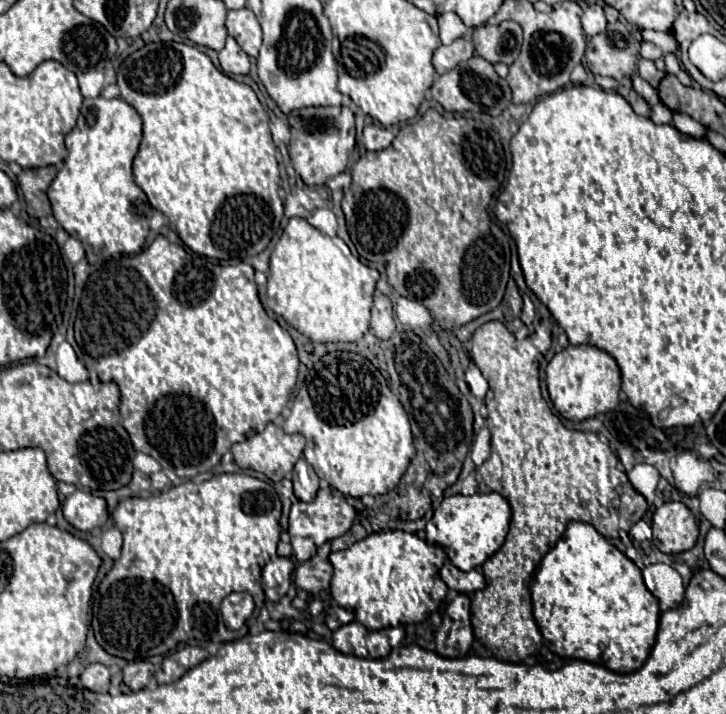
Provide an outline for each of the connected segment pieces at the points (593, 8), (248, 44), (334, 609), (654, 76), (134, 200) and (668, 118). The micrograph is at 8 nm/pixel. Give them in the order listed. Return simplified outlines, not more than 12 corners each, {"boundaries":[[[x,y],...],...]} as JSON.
{"boundaries":[[[590,5],[582,15],[586,35],[606,29],[606,17],[600,5]],[[244,7],[228,11],[226,29],[250,57],[258,57],[262,29]],[[338,605],[326,611],[328,629],[350,623],[354,613]],[[640,59],[640,73],[652,87],[658,87],[666,72],[654,62]],[[84,99],[48,197],[90,261],[140,253],[142,119]],[[663,103],[652,107],[650,119],[670,124],[672,111]]]}

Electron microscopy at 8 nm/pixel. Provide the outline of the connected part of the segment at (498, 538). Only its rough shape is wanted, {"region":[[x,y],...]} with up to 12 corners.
{"region":[[500,493],[452,495],[426,523],[458,569],[502,547],[512,509]]}

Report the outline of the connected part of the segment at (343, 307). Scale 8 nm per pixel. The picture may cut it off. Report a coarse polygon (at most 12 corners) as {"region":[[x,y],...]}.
{"region":[[292,217],[268,307],[314,343],[360,341],[378,271]]}

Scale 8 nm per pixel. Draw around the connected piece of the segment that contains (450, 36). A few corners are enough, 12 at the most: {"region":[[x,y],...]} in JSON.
{"region":[[456,13],[438,17],[440,39],[450,45],[470,31]]}

